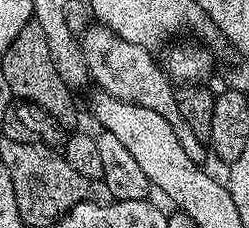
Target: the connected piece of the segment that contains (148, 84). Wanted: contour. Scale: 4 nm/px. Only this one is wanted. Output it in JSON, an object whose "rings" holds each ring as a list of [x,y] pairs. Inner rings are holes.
{"rings":[[[93,23],[85,33],[81,32],[79,38],[80,50],[88,68],[89,78],[94,83],[96,81],[96,87],[99,90],[114,95],[114,99],[122,99],[126,103],[134,103],[138,107],[150,107],[150,111],[158,111],[158,115],[162,115],[162,119],[166,119],[172,124],[182,143],[182,151],[186,151],[186,155],[190,155],[190,159],[194,159],[197,163],[204,163],[207,157],[209,159],[210,153],[205,142],[200,141],[198,135],[194,135],[194,131],[190,131],[190,127],[182,119],[182,111],[178,111],[173,82],[169,80],[161,66],[161,70],[156,66],[155,59],[148,54],[151,52],[145,46],[130,43],[119,37],[107,25],[99,23]]]}

